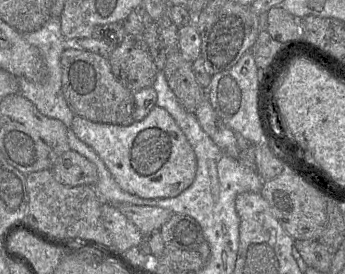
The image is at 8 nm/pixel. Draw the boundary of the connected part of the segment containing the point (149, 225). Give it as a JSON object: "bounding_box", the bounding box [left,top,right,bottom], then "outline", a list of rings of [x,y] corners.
{"bounding_box":[113,203,174,234],"outline":[[[113,203],[130,219],[141,233],[149,234],[160,229],[174,214],[173,211],[157,206],[134,205],[129,203]]]}

